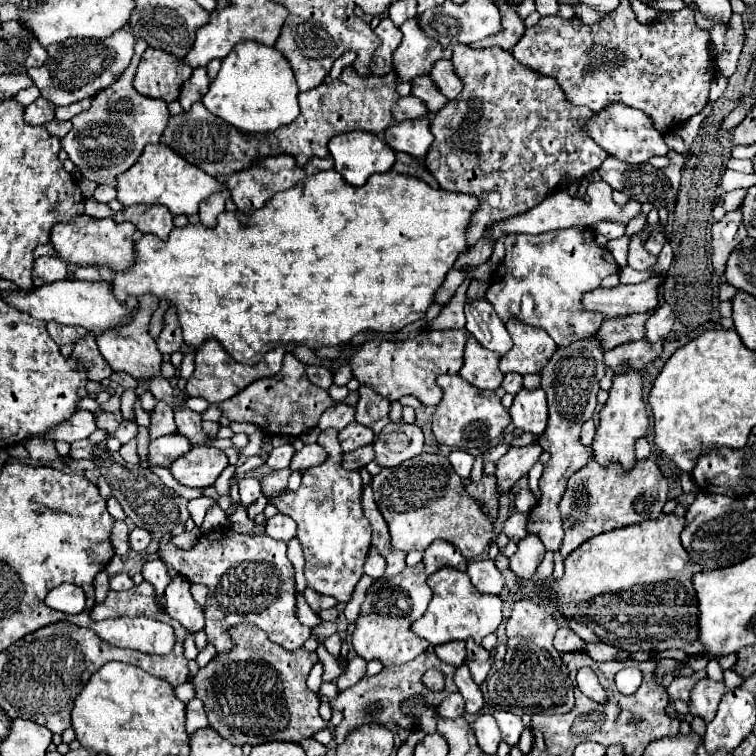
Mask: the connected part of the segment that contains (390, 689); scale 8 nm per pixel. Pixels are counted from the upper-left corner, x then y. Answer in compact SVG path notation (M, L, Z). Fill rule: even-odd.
M425 651L423 655L419 655L417 659L413 659L411 663L387 667L387 669L383 669L383 671L381 671L379 675L375 675L375 677L363 677L357 685L341 691L335 699L331 699L331 707L343 713L341 725L337 725L335 731L333 731L335 743L339 745L351 731L359 729L359 725L371 725L371 723L389 725L389 723L393 723L393 725L397 725L397 727L401 727L401 729L407 729L407 731L413 729L413 727L417 725L417 717L411 717L411 715L403 713L403 711L401 711L401 705L403 705L407 699L411 699L411 697L421 697L429 707L439 707L439 703L443 701L443 697L447 697L449 693L455 693L455 691L457 691L457 687L455 687L455 683L453 683L453 675L455 675L455 667L443 663L435 653ZM431 667L439 667L439 669L445 673L445 689L443 689L441 693L433 693L433 691L425 689L423 683L421 683L423 673L425 673L427 669L431 669ZM371 703L381 703L381 709L379 709L377 713L367 713L367 707L369 707Z

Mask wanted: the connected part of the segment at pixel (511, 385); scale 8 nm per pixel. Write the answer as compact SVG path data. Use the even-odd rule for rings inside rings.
M507 373L503 379L503 389L511 395L517 395L517 391L523 389L523 377L519 373Z

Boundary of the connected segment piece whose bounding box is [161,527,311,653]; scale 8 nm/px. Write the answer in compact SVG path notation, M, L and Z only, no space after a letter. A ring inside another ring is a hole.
M223 527L203 533L189 551L171 545L169 535L163 535L161 549L163 559L171 563L179 575L185 575L191 583L207 585L205 635L217 653L227 653L235 647L225 629L243 621L255 623L265 631L267 639L287 651L303 647L303 643L311 637L311 629L301 625L295 617L295 579L293 565L287 559L285 541L275 541L267 535L241 535L229 527Z

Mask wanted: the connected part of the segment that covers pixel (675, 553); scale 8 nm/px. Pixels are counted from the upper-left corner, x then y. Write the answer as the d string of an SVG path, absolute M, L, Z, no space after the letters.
M661 513L655 521L643 521L639 525L623 527L619 531L609 531L589 539L565 559L563 579L549 579L543 591L539 591L543 597L543 605L551 607L553 611L575 615L577 621L593 629L603 643L631 653L681 649L689 655L695 655L703 651L697 641L699 605L693 589L693 575L703 567L693 563L683 549L679 539L683 527L685 517L677 517L675 513Z

